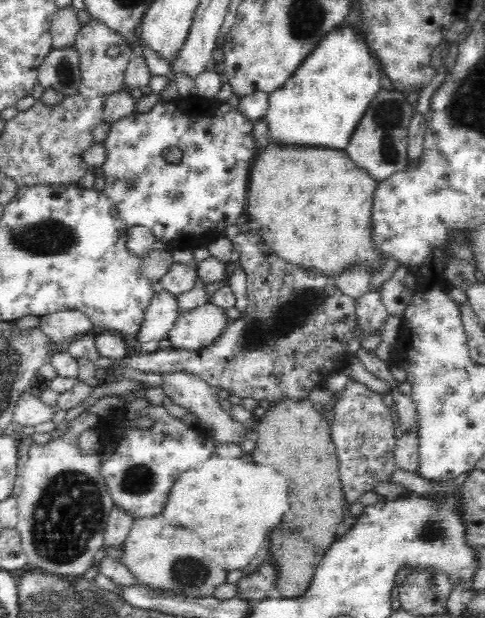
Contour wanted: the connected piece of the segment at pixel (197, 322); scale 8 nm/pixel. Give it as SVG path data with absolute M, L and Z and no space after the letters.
M207 302L180 315L167 338L174 349L199 351L220 337L227 322L226 312Z

